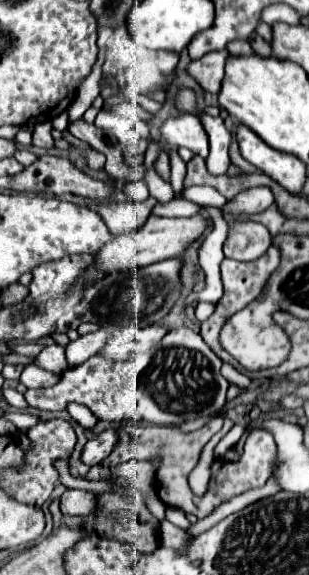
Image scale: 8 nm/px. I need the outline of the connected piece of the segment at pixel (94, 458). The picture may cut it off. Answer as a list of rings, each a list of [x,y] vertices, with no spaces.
[[[109,428],[109,430],[101,432],[99,436],[91,436],[89,442],[85,444],[81,460],[85,464],[89,464],[89,466],[101,464],[113,452],[113,448],[117,446],[117,442],[119,442],[119,436],[117,436],[115,428]]]

